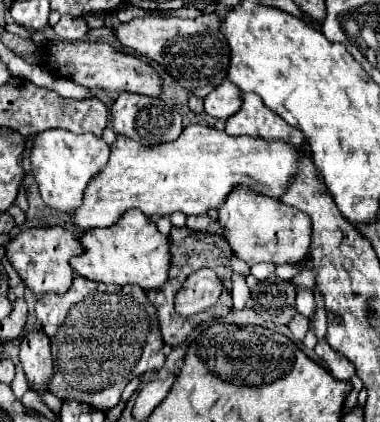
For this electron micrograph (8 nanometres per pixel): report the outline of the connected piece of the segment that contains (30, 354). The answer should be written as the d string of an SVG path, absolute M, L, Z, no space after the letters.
M31 332L21 342L21 366L29 382L29 390L41 394L49 390L49 378L53 376L53 360L49 350L49 338L43 332Z

